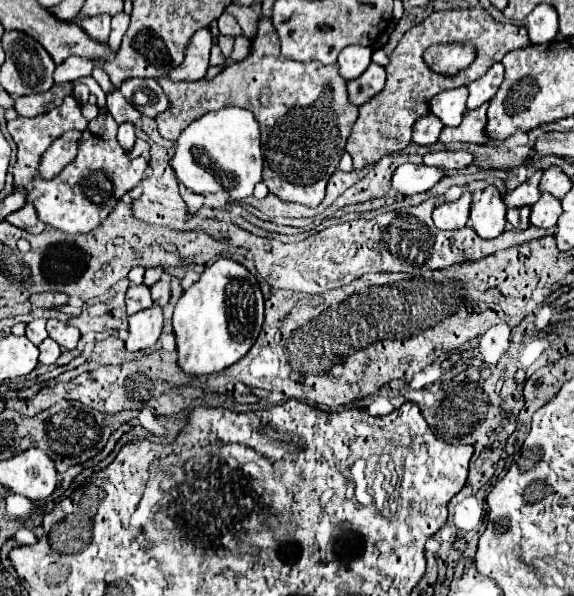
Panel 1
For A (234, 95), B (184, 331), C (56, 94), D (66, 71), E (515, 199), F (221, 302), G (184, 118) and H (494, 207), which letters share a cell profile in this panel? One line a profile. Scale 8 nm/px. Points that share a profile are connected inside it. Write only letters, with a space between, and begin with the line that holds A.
A G
B F
C
D
E
H

